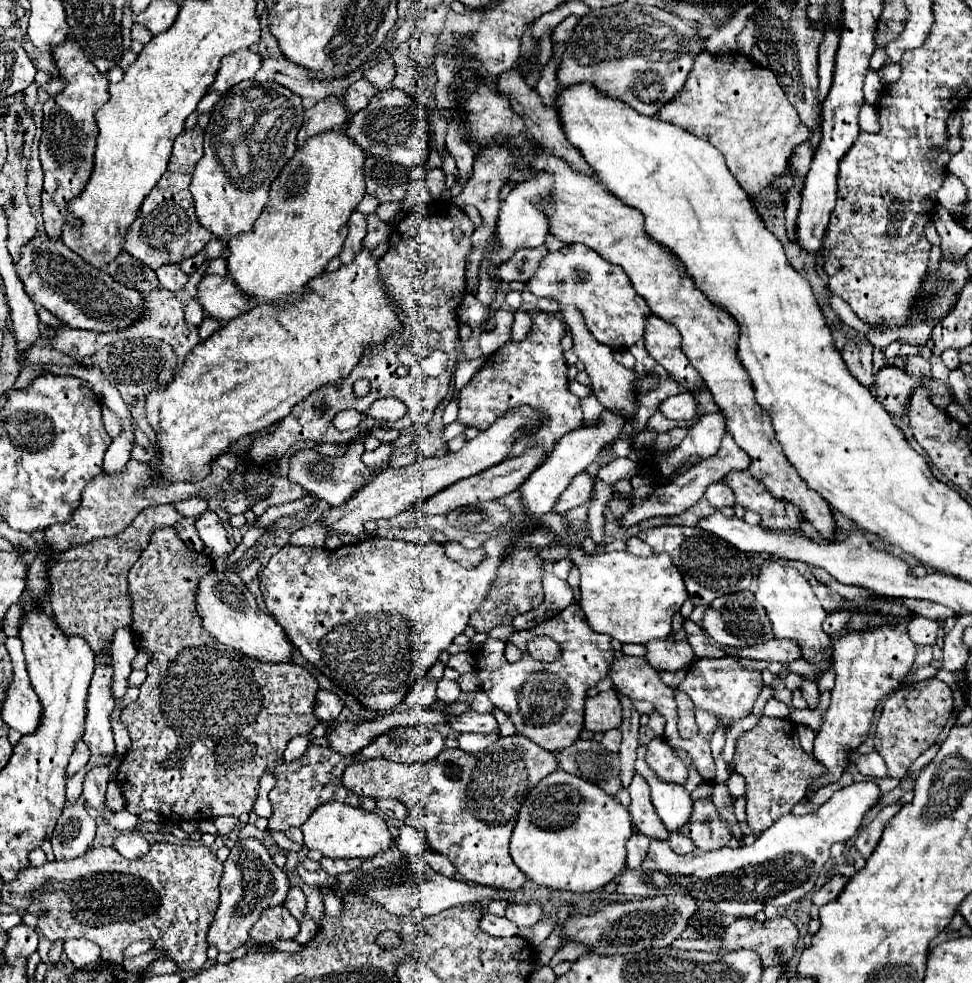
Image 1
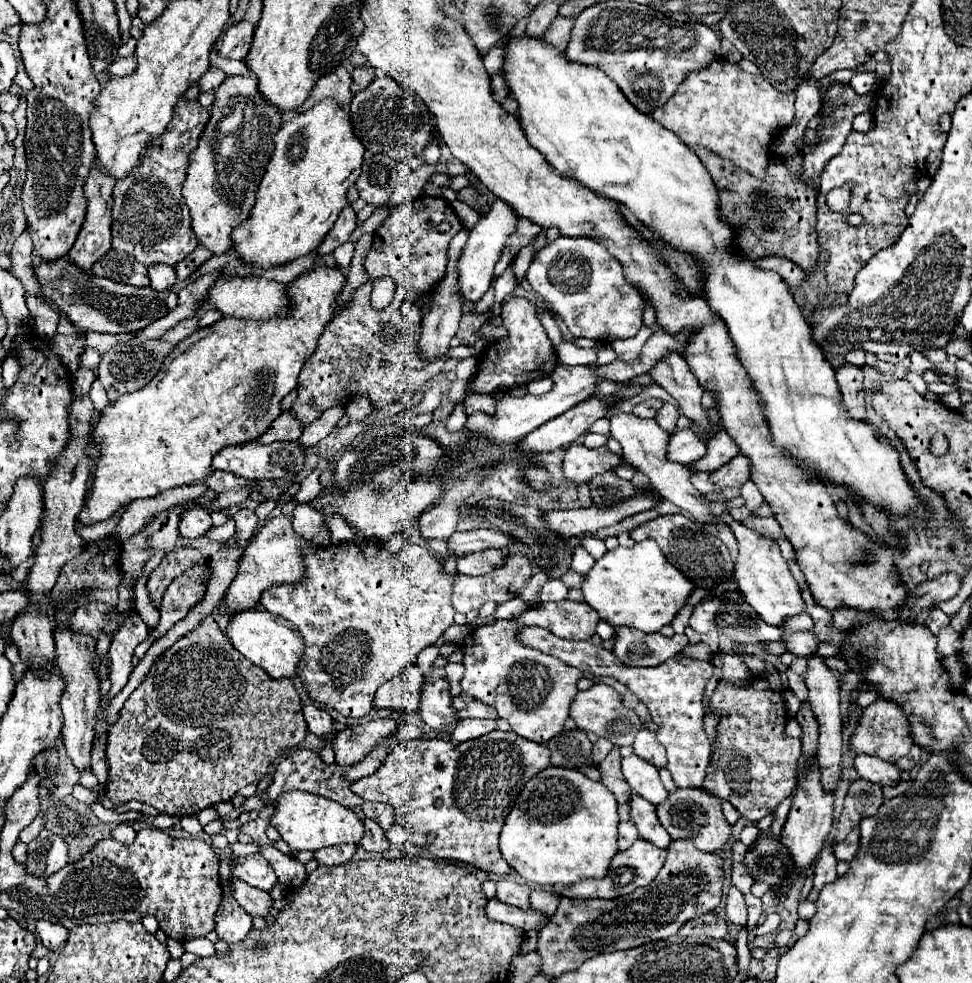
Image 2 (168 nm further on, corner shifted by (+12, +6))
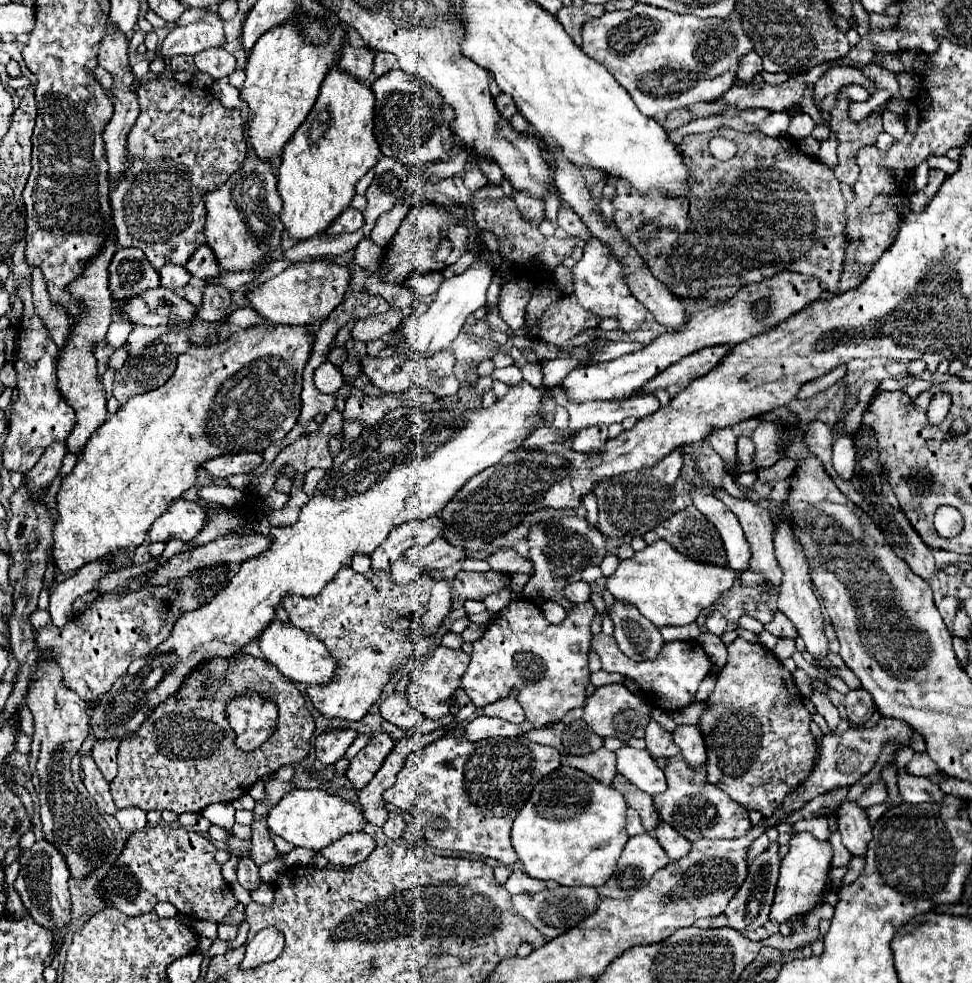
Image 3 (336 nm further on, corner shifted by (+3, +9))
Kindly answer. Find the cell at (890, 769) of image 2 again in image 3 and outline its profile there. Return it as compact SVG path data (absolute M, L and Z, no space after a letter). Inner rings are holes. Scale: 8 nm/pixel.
M897 767L897 787L901 797L907 803L925 803L925 801L941 801L941 789L931 783L927 777L911 775L905 767Z

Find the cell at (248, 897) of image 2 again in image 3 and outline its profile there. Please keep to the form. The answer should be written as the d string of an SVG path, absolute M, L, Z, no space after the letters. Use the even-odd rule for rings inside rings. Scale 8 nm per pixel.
M245 857L239 867L237 867L237 881L241 883L241 887L245 887L247 891L255 891L261 885L261 877L259 877L259 867L253 863L251 857Z

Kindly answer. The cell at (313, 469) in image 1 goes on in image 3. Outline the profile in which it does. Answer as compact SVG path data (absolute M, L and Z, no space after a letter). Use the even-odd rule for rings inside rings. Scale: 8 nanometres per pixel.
M235 453L235 455L221 455L205 463L203 467L211 471L215 477L229 477L239 473L251 473L255 467L263 463L263 453Z

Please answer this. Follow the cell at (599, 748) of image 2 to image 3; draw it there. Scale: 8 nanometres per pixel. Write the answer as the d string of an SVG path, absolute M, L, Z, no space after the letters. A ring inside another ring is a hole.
M601 747L589 755L581 755L581 757L573 757L573 755L561 755L561 763L563 765L573 765L577 769L581 769L583 773L595 777L597 781L611 785L613 777L615 777L615 765L617 765L617 757L613 751Z

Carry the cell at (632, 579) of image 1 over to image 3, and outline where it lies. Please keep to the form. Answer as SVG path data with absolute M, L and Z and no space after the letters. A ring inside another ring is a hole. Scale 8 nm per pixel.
M657 541L637 551L631 559L619 561L617 571L607 577L605 589L621 603L635 605L657 627L689 625L697 619L701 609L709 607L723 591L733 587L735 571L729 567L701 565L677 553L667 541Z

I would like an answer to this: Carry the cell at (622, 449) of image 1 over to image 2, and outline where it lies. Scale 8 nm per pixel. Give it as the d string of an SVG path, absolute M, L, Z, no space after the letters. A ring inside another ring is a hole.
M572 444L564 454L564 476L574 484L582 484L596 474L616 468L618 464L620 456L612 454L606 446L592 450L584 444Z

